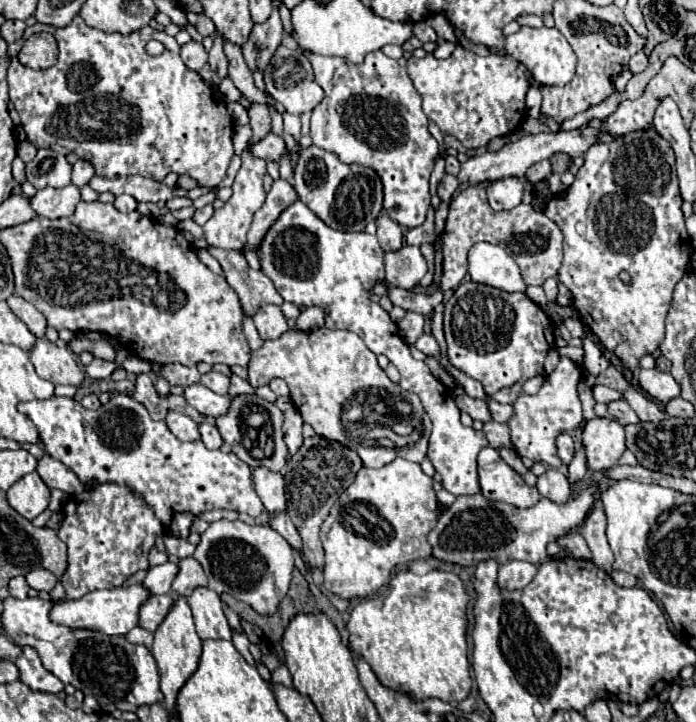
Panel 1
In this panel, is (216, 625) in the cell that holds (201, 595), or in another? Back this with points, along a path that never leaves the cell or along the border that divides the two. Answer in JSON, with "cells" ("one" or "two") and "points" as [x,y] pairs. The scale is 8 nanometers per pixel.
{"cells":"one","points":[[208,610]]}

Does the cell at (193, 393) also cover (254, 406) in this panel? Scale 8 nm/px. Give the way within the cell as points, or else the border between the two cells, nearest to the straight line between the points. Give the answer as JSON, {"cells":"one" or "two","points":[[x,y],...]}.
{"cells":"two","points":[[213,419],[227,413],[228,406],[231,404],[231,398]]}

